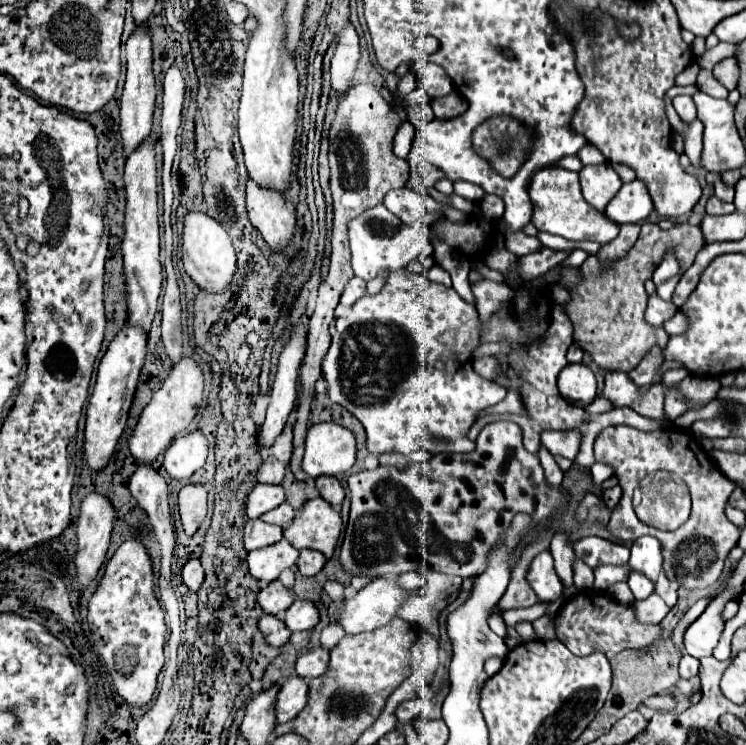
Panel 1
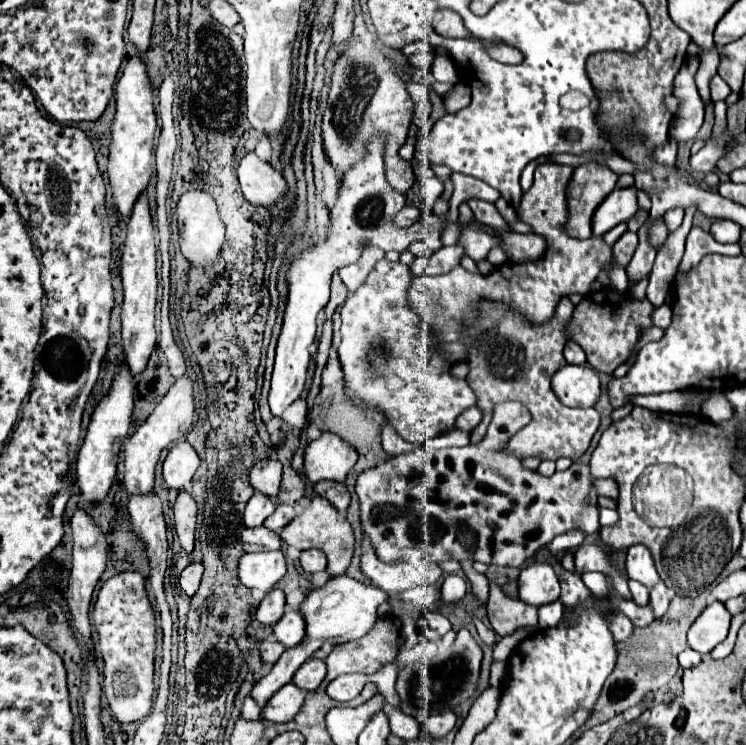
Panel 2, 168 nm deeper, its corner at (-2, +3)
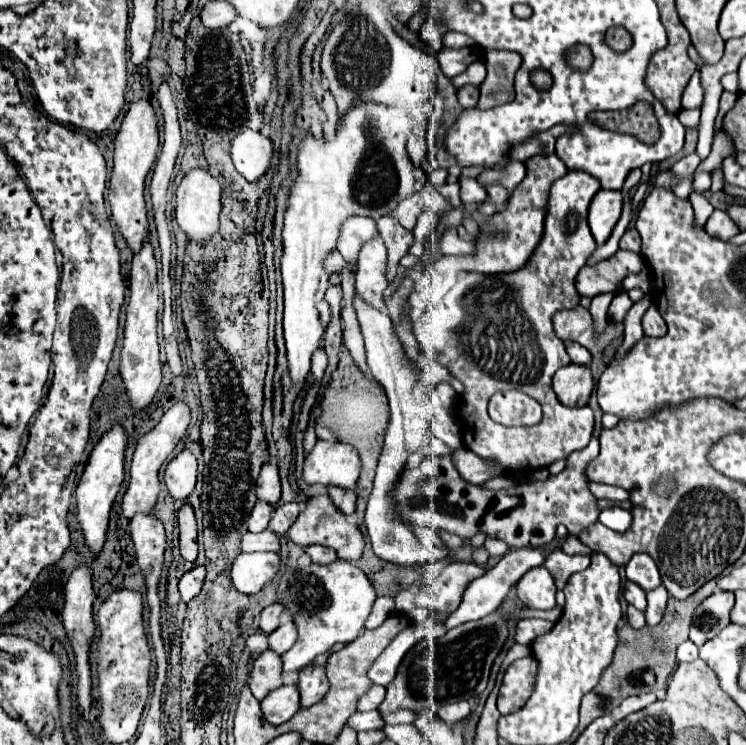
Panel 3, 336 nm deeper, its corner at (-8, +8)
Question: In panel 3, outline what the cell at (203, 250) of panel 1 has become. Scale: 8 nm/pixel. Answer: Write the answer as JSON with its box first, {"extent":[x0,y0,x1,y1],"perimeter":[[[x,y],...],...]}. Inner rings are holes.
{"extent":[176,169,220,239],"perimeter":[[[190,169],[176,189],[176,219],[190,239],[206,239],[218,231],[220,183],[208,169]]]}

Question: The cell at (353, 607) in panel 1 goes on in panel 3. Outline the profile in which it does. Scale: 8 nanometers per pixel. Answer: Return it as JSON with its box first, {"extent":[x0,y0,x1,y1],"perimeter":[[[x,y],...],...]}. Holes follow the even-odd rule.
{"extent":[282,559,376,671],"perimeter":[[[336,559],[328,565],[312,563],[304,569],[296,569],[294,581],[290,583],[288,595],[284,599],[284,607],[294,619],[298,639],[292,649],[282,655],[284,671],[300,671],[308,667],[316,655],[330,651],[336,643],[352,643],[364,629],[374,601],[376,593],[372,583],[354,563]]]}

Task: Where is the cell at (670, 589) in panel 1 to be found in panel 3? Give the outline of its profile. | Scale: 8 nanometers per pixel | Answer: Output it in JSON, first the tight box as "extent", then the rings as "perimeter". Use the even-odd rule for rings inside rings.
{"extent":[646,585,668,627],"perimeter":[[[660,585],[658,589],[648,593],[648,607],[646,607],[646,625],[654,627],[660,623],[664,609],[666,609],[666,601],[668,601],[668,591],[664,589],[664,585]]]}

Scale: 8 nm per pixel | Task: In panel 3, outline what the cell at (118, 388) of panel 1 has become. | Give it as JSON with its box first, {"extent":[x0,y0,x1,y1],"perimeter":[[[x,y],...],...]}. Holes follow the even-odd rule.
{"extent":[76,423,126,559],"perimeter":[[[114,423],[112,429],[98,441],[98,445],[92,449],[88,465],[80,477],[78,489],[76,489],[76,519],[80,523],[84,543],[90,551],[90,557],[96,559],[104,547],[106,531],[108,531],[108,517],[112,503],[120,491],[120,485],[124,481],[124,449],[126,449],[126,433],[120,423]]]}

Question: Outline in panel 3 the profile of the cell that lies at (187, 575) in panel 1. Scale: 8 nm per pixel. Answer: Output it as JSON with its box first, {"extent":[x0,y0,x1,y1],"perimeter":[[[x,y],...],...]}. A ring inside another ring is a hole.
{"extent":[178,567,206,603],"perimeter":[[[194,567],[192,571],[182,575],[182,579],[178,581],[178,591],[180,591],[180,597],[184,603],[188,603],[190,599],[194,599],[200,593],[200,587],[204,583],[204,575],[206,575],[204,567]]]}

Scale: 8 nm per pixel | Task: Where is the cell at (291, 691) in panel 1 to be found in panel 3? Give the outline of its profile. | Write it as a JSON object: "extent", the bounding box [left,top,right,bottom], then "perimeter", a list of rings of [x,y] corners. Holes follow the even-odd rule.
{"extent":[260,685,300,725],"perimeter":[[[282,685],[272,693],[268,693],[268,697],[264,697],[260,705],[262,705],[262,715],[268,723],[272,725],[286,723],[300,709],[298,689],[296,685]]]}

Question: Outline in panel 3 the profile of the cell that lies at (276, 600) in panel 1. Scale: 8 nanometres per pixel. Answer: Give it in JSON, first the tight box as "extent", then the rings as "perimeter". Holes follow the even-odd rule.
{"extent":[258,603,284,633],"perimeter":[[[272,603],[272,605],[264,607],[262,613],[260,613],[260,621],[258,621],[260,631],[264,631],[264,633],[276,631],[278,629],[278,617],[280,617],[282,611],[284,611],[282,603]]]}

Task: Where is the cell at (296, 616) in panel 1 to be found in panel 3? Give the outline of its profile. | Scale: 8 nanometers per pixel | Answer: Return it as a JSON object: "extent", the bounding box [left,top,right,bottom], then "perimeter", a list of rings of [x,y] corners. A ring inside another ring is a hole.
{"extent":[268,621,296,655],"perimeter":[[[288,621],[286,625],[278,627],[274,633],[268,635],[268,649],[272,649],[278,655],[284,655],[296,641],[296,627],[292,621]]]}

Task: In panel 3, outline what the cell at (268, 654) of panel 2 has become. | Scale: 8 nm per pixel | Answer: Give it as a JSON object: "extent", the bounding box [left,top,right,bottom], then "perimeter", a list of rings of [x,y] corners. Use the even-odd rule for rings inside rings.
{"extent":[250,649,282,701],"perimeter":[[[270,649],[260,653],[260,657],[252,663],[250,681],[252,695],[262,701],[272,689],[282,685],[282,657],[272,653]]]}

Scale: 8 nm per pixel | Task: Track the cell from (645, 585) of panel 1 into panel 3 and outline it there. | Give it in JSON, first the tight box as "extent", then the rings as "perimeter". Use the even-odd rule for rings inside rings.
{"extent":[622,581,646,611],"perimeter":[[[626,581],[626,583],[624,583],[624,589],[622,589],[622,595],[624,595],[624,599],[628,601],[628,605],[632,605],[632,607],[636,607],[636,609],[640,609],[640,611],[646,609],[646,593],[644,593],[644,589],[640,589],[636,583]]]}

